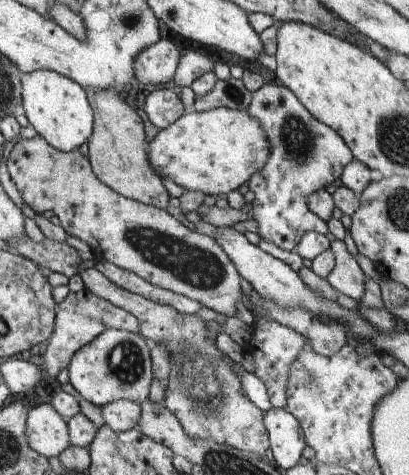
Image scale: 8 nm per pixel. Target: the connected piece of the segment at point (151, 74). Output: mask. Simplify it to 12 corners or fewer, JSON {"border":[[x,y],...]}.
{"border":[[159,39],[137,56],[143,84],[172,85],[179,50]]}

